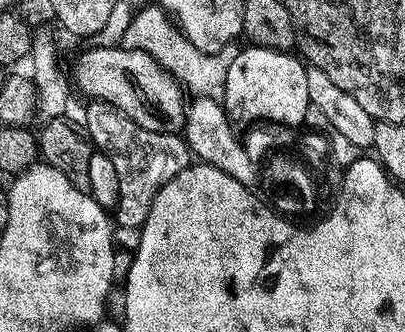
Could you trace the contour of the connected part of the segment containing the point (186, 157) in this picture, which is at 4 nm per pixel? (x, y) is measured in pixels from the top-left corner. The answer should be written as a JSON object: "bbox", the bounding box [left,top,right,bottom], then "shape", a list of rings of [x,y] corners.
{"bbox":[85,101,192,227],"shape":[[[90,101],[85,105],[87,106],[85,134],[91,144],[101,154],[106,155],[108,161],[112,161],[112,165],[116,165],[116,177],[120,177],[120,197],[118,206],[113,208],[113,218],[119,227],[124,225],[141,227],[148,217],[158,190],[168,181],[172,181],[176,173],[191,166],[192,152],[185,138],[161,135],[144,129],[112,105],[97,101]]]}

